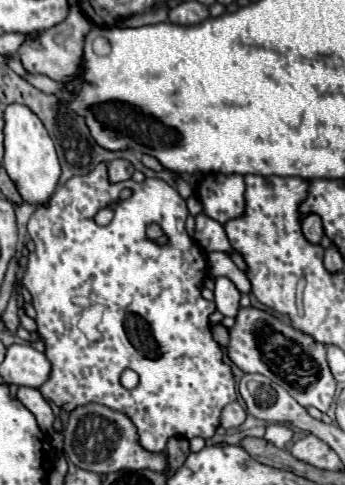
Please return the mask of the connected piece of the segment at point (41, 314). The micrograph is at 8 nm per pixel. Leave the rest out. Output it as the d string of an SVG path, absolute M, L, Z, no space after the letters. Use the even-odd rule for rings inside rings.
M98 164L94 172L74 176L66 186L58 186L50 204L46 208L36 208L28 222L28 234L34 240L36 250L28 254L28 264L20 282L32 296L38 314L38 334L44 340L46 358L52 364L52 374L48 382L40 386L40 394L66 414L92 402L122 412L134 422L138 444L152 454L164 454L172 436L182 436L186 440L196 436L204 440L212 438L220 426L222 408L238 398L234 372L224 362L224 352L210 332L210 314L216 312L216 304L202 298L208 260L200 246L186 234L186 218L186 202L174 186L168 186L160 178L146 178L140 184L134 180L110 184L106 164ZM124 188L130 188L132 196L120 200ZM102 208L114 210L114 218L108 226L98 226L94 222L94 216ZM152 222L160 224L168 234L168 246L156 246L146 238L146 226ZM72 296L86 296L92 302L106 306L100 326L100 342L90 342L78 330L76 322L80 318L80 308L72 304ZM126 368L140 376L134 390L126 390L120 384L120 374Z

